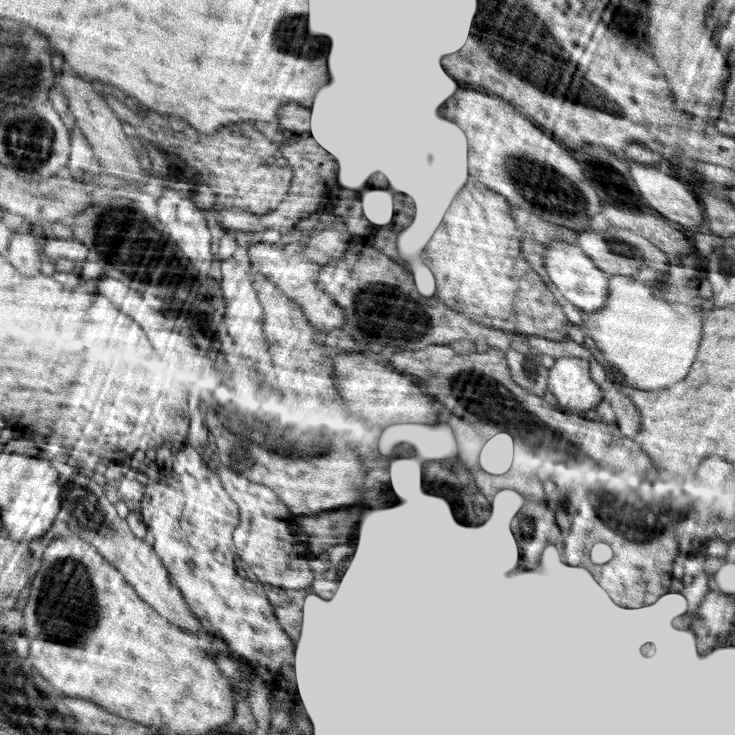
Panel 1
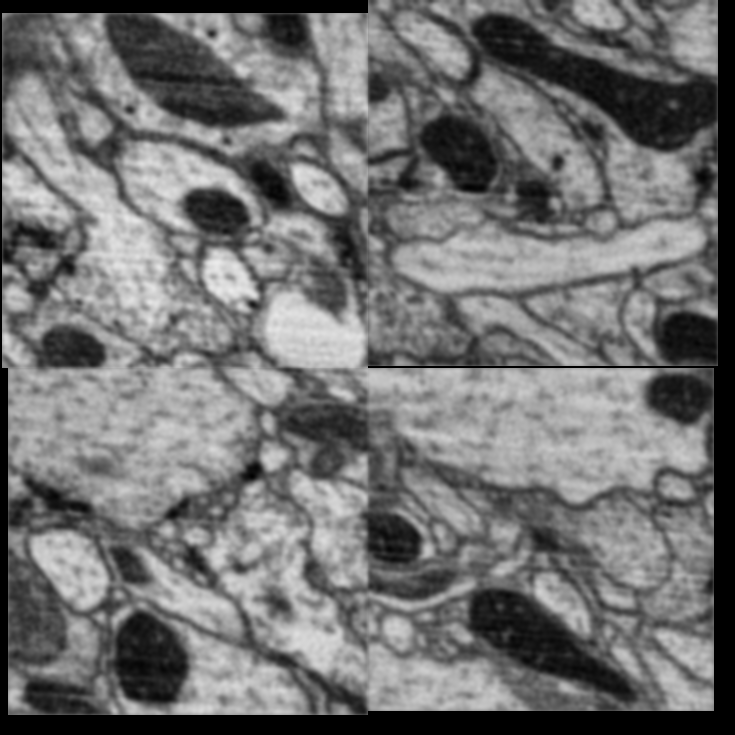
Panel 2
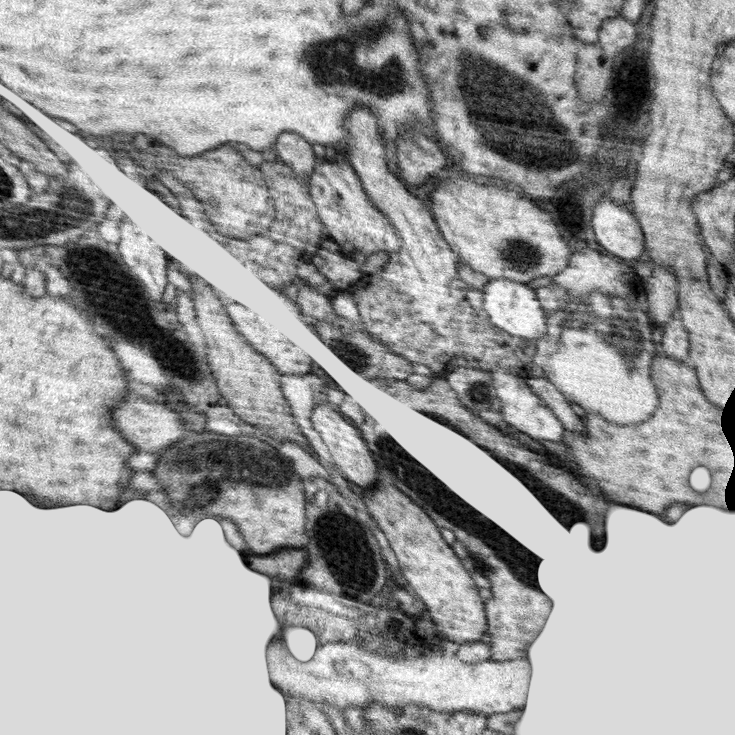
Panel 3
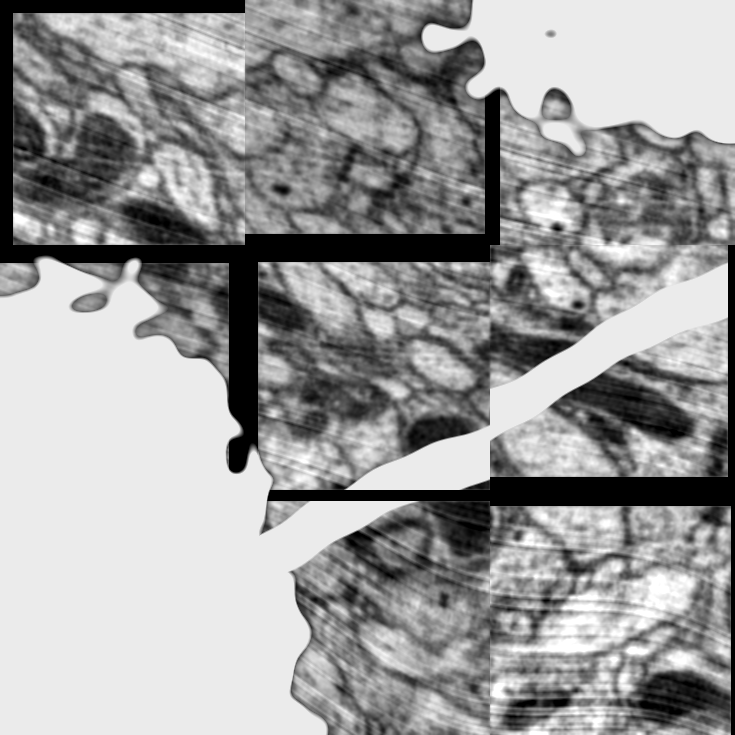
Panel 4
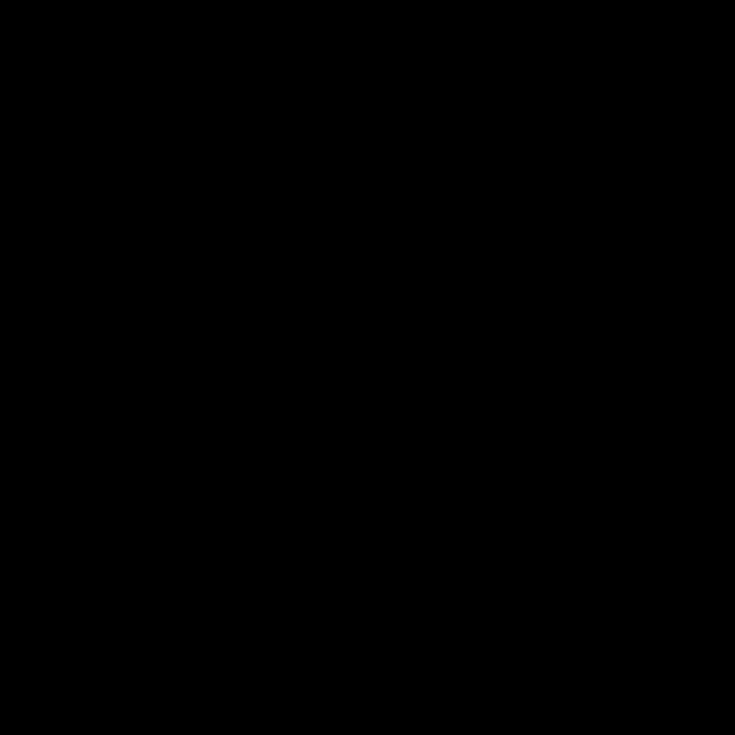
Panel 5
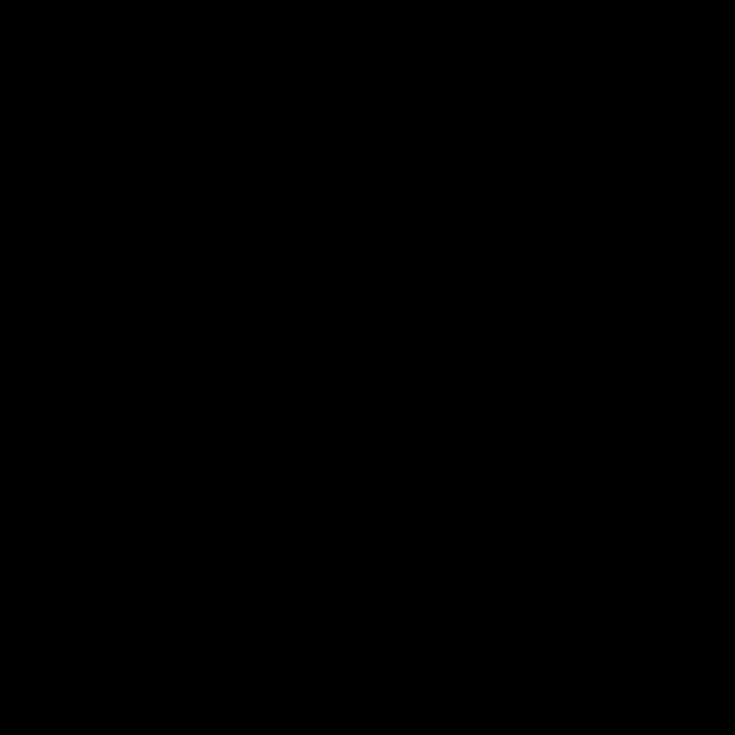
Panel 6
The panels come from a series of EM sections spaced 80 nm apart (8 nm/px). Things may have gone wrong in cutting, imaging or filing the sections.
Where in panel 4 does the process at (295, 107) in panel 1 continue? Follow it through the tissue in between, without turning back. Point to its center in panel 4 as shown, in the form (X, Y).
(294, 71)

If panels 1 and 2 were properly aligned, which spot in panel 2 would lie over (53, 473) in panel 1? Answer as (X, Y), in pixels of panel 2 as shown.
(94, 542)

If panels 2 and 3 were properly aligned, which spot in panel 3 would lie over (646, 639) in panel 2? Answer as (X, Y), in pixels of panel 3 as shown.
(212, 311)

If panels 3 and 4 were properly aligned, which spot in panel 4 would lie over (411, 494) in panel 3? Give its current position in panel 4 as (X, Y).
(491, 356)

